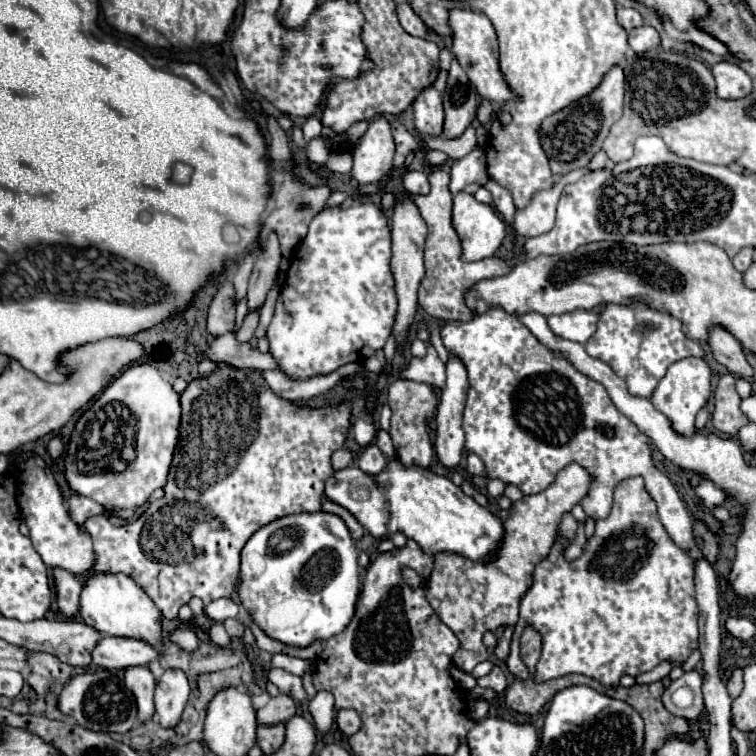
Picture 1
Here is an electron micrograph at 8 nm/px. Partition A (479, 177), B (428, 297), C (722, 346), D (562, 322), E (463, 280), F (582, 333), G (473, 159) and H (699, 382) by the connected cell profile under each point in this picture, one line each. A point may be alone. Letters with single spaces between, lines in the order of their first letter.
A G
B E
C
D F
H

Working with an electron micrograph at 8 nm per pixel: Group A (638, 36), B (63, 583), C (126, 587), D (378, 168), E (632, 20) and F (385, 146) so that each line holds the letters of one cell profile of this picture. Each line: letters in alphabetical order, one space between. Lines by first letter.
A
B
C
D F
E

